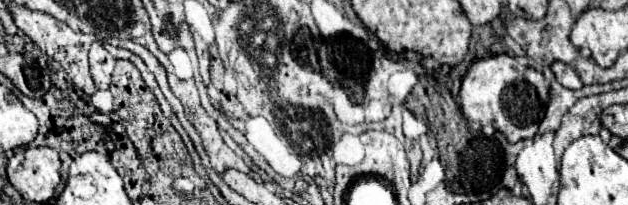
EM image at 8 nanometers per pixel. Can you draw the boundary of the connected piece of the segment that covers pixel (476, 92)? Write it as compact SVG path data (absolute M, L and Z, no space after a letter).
M493 55L475 61L461 81L461 113L467 121L493 125L511 143L535 137L549 101L549 81L543 73L521 65L509 55Z

